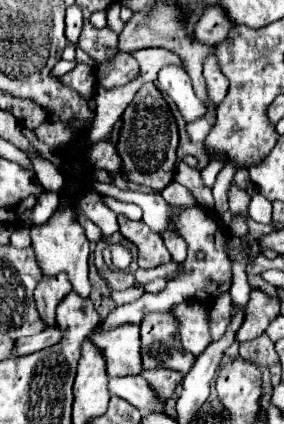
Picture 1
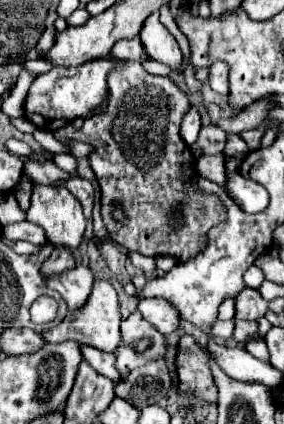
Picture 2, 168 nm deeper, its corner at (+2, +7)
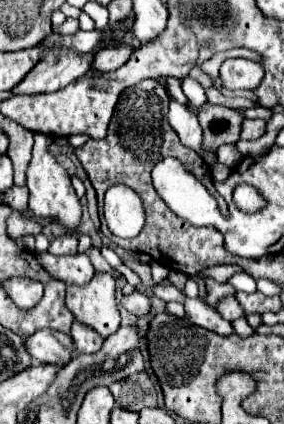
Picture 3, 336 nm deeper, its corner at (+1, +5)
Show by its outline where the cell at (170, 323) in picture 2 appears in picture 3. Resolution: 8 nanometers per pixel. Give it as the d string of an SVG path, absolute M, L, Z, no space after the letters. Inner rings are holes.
M133 291L131 295L123 295L121 305L123 305L129 313L139 315L139 317L143 317L143 315L149 315L149 313L151 313L149 297L147 297L147 295L143 295L143 293L139 293L139 291Z

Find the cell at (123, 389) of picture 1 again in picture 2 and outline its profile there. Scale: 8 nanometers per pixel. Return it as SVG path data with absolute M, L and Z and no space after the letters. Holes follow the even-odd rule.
M82 345L82 355L84 359L104 377L108 377L112 383L122 381L122 373L116 369L116 357L110 353L102 353L100 349L90 349Z

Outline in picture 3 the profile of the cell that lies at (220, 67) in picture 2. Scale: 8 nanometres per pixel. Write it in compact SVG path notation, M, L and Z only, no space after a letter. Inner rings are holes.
M227 59L221 65L221 79L225 89L247 89L253 91L263 79L263 67L249 59Z

